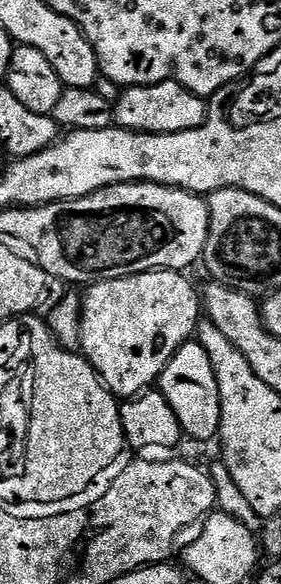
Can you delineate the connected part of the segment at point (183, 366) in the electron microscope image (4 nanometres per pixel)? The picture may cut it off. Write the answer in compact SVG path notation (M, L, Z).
M196 339L184 341L164 367L156 382L157 392L168 399L172 415L180 423L183 434L194 441L214 441L220 427L220 387L208 351Z

